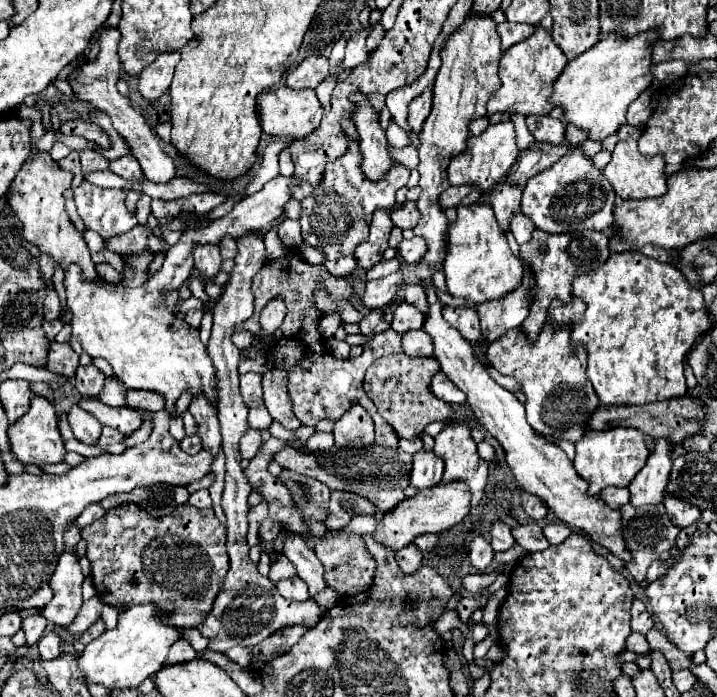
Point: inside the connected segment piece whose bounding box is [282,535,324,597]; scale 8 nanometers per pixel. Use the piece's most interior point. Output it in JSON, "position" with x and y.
{"position":[309,568]}

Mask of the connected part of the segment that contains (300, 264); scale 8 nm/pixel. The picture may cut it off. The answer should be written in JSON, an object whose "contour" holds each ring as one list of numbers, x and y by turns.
{"contour":[[288,251,286,257,282,257,282,259,268,261,260,269,260,275,256,275,256,279,252,283,252,293,256,299,254,315,234,331,250,331,250,333,258,335,260,333,258,317,260,317,260,311,264,309,266,301,270,301,274,297,282,297,288,311,286,311,284,325,278,333,278,339,274,343,274,355,278,359,276,367,286,369,290,375,288,391,290,391,290,397,294,403,294,413,302,421,302,425,316,425,322,419,338,421,344,415,344,411,348,411,352,405,362,405,374,419,376,443,384,443,384,447,398,447,396,431,388,423,384,423,384,419,376,411,374,403,364,393,362,381,364,381,366,369,376,359,380,359,384,355,400,353,400,335,396,335,396,331,392,331,392,329,384,331,382,341,376,341,376,351,362,353,356,359,342,361,342,359,336,359,334,355,330,355,322,343,320,333,318,333,318,321,320,321,322,313,314,307,314,289,318,287,320,281,324,283,324,287,332,295,332,299,348,299,352,295,352,287,346,279,334,277,334,275,330,277,322,265,310,265,302,257,298,257,294,251]]}

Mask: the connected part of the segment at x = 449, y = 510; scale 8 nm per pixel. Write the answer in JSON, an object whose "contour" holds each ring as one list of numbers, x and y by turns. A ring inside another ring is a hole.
{"contour":[[460,481,438,483,430,489,420,491,416,497,404,501,400,507,396,507,396,511,392,511,392,515,384,515,378,523,374,539,386,547,398,551,400,547,412,543,418,535,442,533,442,531,458,525,468,515,470,515,470,491,468,491,468,487]]}

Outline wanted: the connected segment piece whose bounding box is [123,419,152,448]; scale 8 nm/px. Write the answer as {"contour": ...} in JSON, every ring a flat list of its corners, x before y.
{"contour":[[144,419,144,427,140,427,138,431,135,431,128,438,125,438,123,442,127,448,133,447,146,441,146,439,148,439,151,433,152,433,152,419]]}

